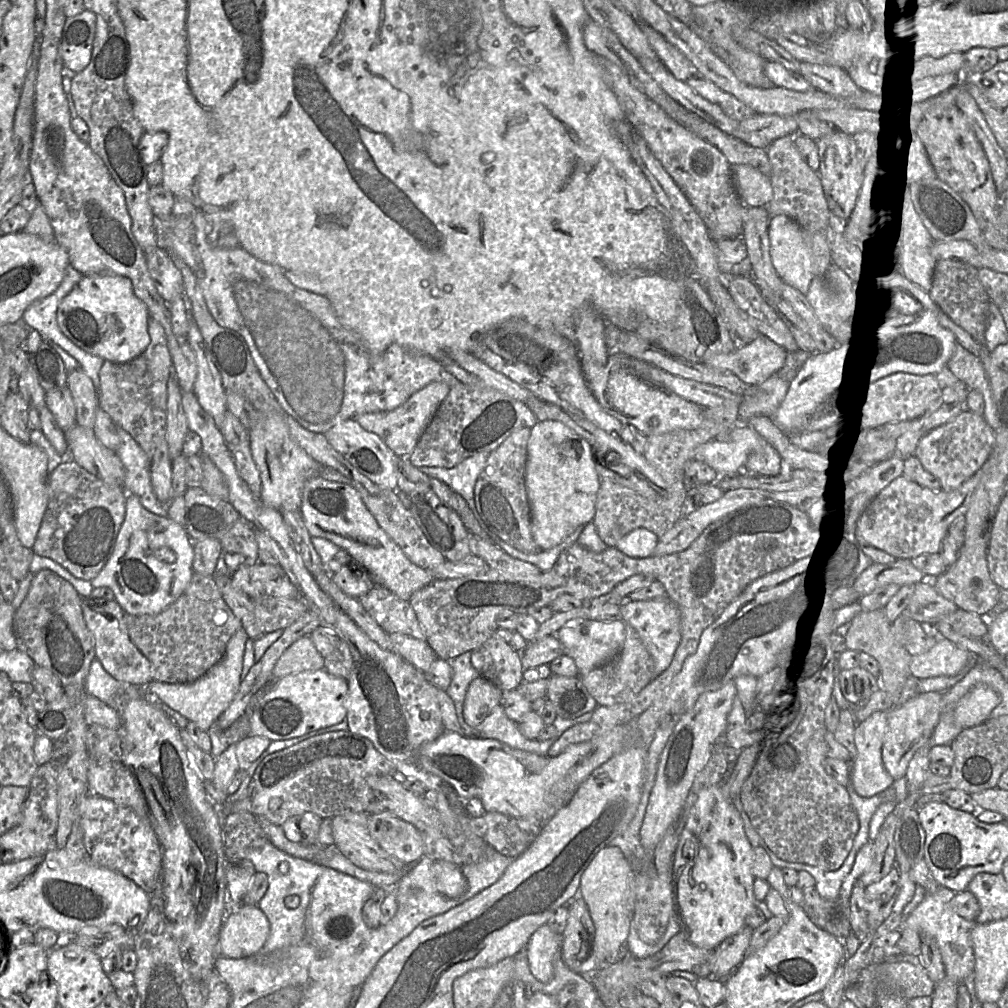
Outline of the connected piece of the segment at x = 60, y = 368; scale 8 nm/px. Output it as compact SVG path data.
M42 341L38 350L29 354L29 365L45 392L67 385L68 373L64 362L48 342Z

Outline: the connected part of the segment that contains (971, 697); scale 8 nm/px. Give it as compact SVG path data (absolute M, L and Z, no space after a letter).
M976 685L957 704L954 710L956 725L962 730L985 722L1001 702L1000 695L987 685Z

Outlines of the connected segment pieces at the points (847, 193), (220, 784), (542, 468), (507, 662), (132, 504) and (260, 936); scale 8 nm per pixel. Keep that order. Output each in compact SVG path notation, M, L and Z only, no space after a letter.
M833 128L816 141L820 175L831 212L844 220L853 213L863 185L863 155L853 135Z
M236 744L230 745L215 759L213 779L211 784L205 782L205 788L209 798L224 804L229 784L235 773L241 769L236 756Z
M539 421L528 440L525 485L533 538L541 549L551 549L595 516L600 476L592 445L559 421Z
M495 634L471 651L471 664L501 690L516 689L523 681L520 652Z
M127 493L125 518L113 552L91 584L110 588L127 614L155 615L185 591L193 576L193 558L194 541L182 525L149 511L137 496Z
M257 905L234 907L221 929L219 952L234 959L255 955L262 949L269 933L268 918Z

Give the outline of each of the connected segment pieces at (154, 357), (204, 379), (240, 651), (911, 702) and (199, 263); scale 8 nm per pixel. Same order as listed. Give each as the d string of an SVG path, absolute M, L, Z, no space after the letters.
M151 316L148 332L149 345L138 357L125 363L104 361L99 371L98 406L111 417L116 426L127 431L144 450L153 491L158 500L168 504L172 499L172 461L166 439L167 383L174 373L174 367L165 331Z
M192 315L189 317L187 340L195 353L197 363L194 393L202 408L213 417L215 424L221 429L227 411L225 389Z
M241 627L228 641L220 661L194 682L165 683L154 680L145 686L145 689L151 697L167 704L207 732L228 708L239 690L242 681L243 657L248 639L246 631Z
M937 691L917 694L887 711L888 728L882 748L882 759L885 769L894 780L906 775L915 752L929 742L940 720L942 694L943 692Z
M201 211L189 216L153 215L153 223L157 246L179 257L189 266L215 321L241 334L261 377L281 409L304 429L324 434L336 424L360 414L394 410L434 381L445 382L450 389L461 384L433 357L398 344L389 346L382 353L370 354L359 336L340 323L326 296L296 287L286 278L282 267L261 261L240 246L212 246L208 242L212 225Z

